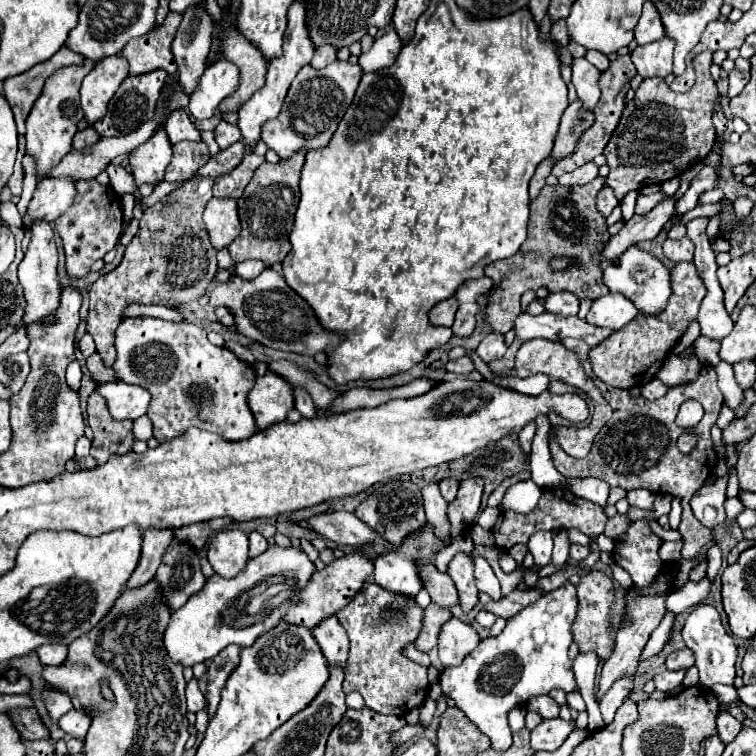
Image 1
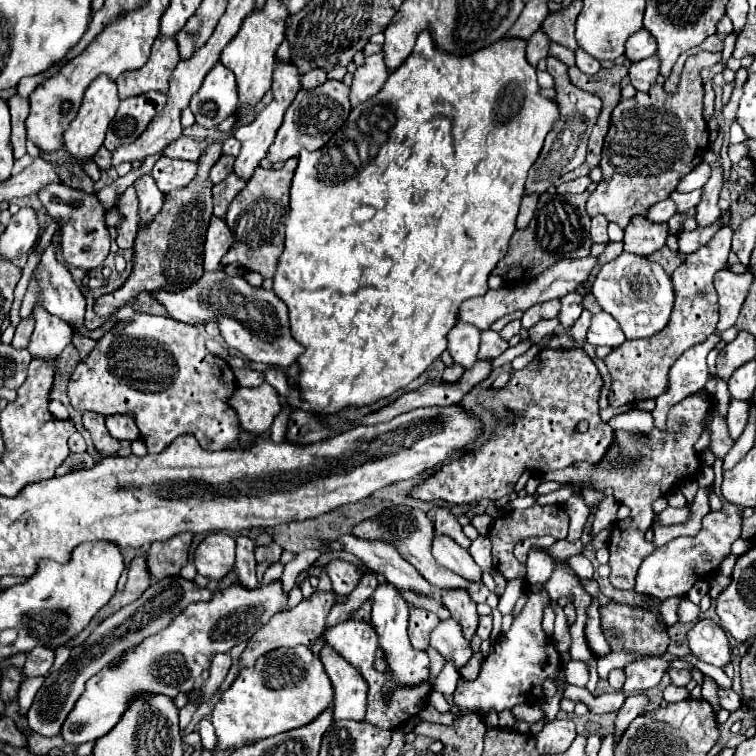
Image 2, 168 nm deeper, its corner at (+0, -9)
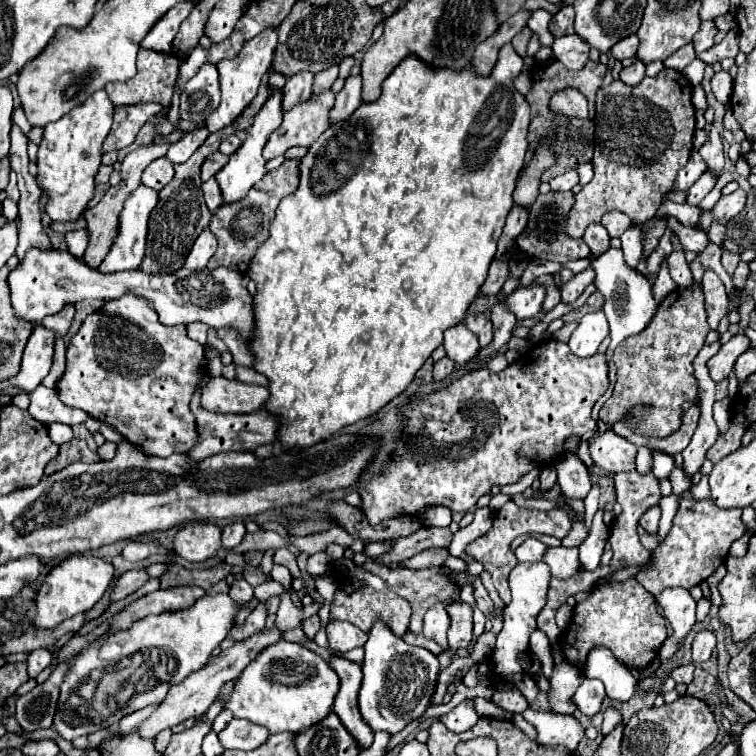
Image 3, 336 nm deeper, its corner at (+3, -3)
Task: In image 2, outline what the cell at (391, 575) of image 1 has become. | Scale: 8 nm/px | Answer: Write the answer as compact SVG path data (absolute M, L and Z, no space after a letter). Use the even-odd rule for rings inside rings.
M382 583L376 587L372 595L372 625L376 627L376 633L380 633L380 645L390 665L388 673L396 677L398 685L416 685L420 681L426 681L430 669L428 655L412 649L408 641L408 615L410 615L410 605L392 583Z

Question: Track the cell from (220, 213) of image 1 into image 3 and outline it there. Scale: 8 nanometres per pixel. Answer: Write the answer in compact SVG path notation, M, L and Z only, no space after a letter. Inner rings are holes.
M205 229L197 241L193 243L189 255L183 261L183 267L187 269L205 269L207 261L215 255L217 251L217 239L213 239L213 233L209 233L209 229Z

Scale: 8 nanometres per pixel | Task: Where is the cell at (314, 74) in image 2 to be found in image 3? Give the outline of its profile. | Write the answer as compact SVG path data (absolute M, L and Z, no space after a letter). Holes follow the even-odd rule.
M301 73L289 77L287 85L283 87L283 103L281 103L283 113L307 101L311 97L311 85L313 85L313 73Z

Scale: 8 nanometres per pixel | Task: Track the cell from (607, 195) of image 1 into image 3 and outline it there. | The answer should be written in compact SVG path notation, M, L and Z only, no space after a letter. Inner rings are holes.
M593 223L593 227L587 227L587 231L583 235L583 241L589 245L593 257L601 257L611 247L609 245L611 237L607 235L607 231L601 223Z

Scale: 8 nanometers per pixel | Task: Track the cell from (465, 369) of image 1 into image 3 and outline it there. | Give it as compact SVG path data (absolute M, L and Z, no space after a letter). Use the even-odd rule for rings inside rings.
M443 357L443 359L437 361L435 367L433 367L433 381L441 381L441 379L445 379L447 375L453 373L453 369L455 369L455 363L453 363L449 357Z

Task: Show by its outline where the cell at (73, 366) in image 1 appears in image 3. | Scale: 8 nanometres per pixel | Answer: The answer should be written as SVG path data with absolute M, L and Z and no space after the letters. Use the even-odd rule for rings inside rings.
M45 385L37 387L35 391L29 393L31 397L31 405L29 405L29 415L37 421L41 421L43 425L49 423L67 423L67 425L79 425L87 421L87 415L83 415L77 409L69 409L65 407L59 399L57 399L57 391L55 389L47 389Z

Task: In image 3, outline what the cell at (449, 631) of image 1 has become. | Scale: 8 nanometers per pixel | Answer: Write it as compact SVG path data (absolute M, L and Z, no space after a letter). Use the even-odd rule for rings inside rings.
M443 603L433 605L423 619L423 635L439 643L443 649L447 649L447 629L449 629L449 615Z

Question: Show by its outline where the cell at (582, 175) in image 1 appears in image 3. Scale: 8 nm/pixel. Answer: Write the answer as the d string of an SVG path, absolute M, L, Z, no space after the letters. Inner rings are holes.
M571 169L571 171L563 173L563 175L557 175L555 179L549 181L553 191L571 191L577 183L579 183L579 175L577 175L575 169Z

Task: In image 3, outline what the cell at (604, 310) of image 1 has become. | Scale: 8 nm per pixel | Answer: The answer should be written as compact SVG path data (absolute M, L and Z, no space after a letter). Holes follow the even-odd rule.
M603 311L587 313L569 339L569 347L577 357L593 357L601 341L609 335L609 323Z

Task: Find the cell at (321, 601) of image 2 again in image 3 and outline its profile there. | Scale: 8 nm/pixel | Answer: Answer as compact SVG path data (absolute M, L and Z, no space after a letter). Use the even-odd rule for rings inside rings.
M273 627L271 631L259 631L257 635L245 639L245 641L241 641L241 643L235 643L233 647L229 647L229 649L223 651L223 653L219 653L217 657L211 657L209 663L207 663L201 671L195 671L193 675L185 677L181 683L177 683L177 685L173 685L173 687L169 689L167 697L161 701L161 705L157 707L157 711L155 711L151 717L147 717L147 719L137 727L139 737L143 737L143 739L155 739L163 729L171 729L173 725L177 725L177 723L181 723L181 721L185 721L185 719L191 719L191 717L193 717L193 719L201 717L201 715L211 707L211 703L217 699L221 687L223 687L225 683L229 683L231 679L239 677L239 673L241 673L265 647L277 643L279 639L281 639L281 631L279 631L277 627Z

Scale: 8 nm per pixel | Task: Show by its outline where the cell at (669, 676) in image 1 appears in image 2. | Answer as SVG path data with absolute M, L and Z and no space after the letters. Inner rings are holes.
M630 695L626 697L622 709L618 711L618 717L616 717L616 733L614 733L614 743L620 739L620 735L624 733L624 729L630 725L630 721L636 719L636 715L640 715L644 711L644 707L648 705L648 695Z

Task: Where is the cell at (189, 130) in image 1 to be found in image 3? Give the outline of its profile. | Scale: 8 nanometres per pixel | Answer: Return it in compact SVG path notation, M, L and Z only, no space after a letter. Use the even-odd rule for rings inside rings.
M205 127L195 129L195 131L189 131L181 141L177 141L177 143L173 143L173 145L169 147L167 159L169 159L171 163L185 163L185 161L199 149L199 145L205 143L207 135L209 135L209 131L207 131Z

